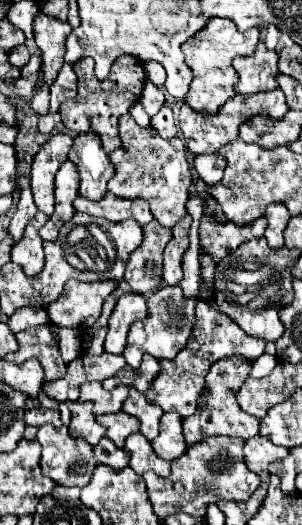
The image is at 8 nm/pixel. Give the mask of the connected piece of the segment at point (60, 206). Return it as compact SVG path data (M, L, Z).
M67 160L61 164L57 176L55 176L55 212L49 218L49 222L39 230L43 240L55 240L59 234L59 228L71 220L75 214L73 210L73 200L77 198L77 166Z

